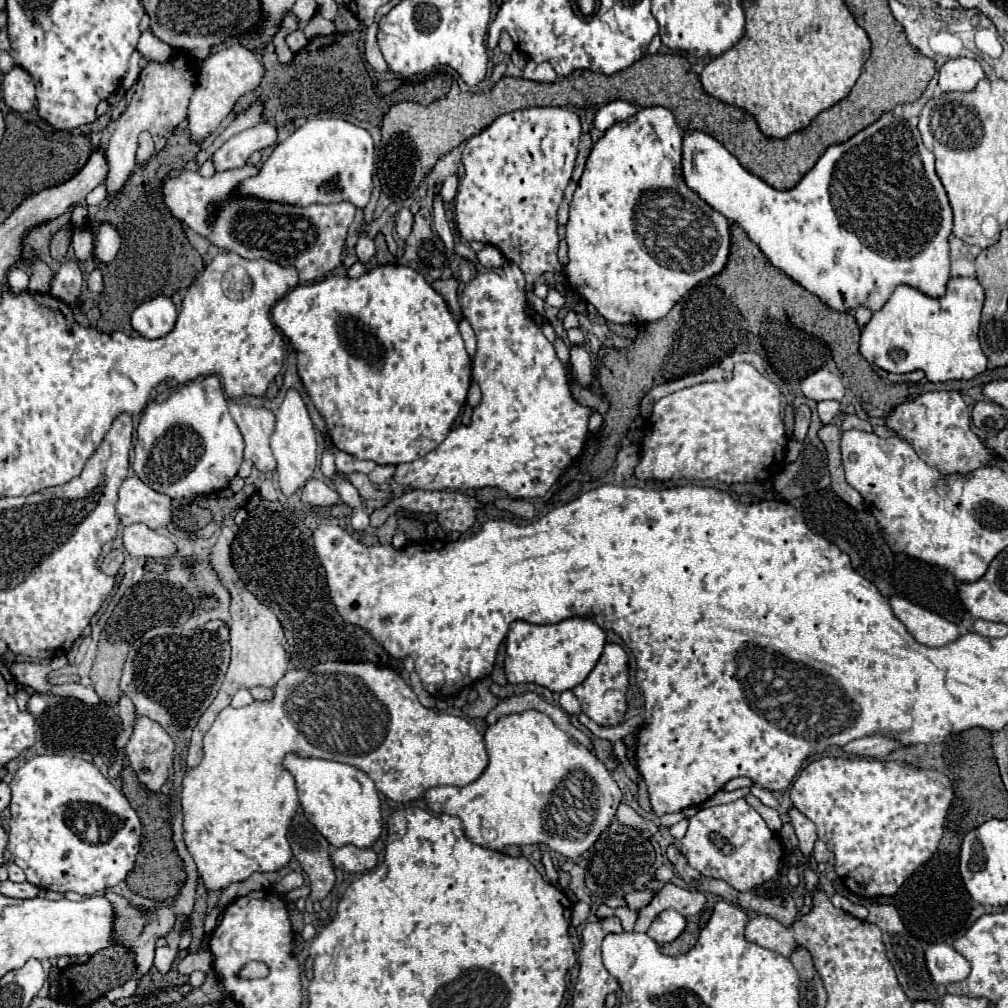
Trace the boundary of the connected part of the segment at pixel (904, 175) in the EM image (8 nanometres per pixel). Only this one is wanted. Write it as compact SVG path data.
M885 113L879 121L875 121L869 127L865 127L863 131L853 135L849 141L839 143L839 145L831 145L821 155L821 159L815 163L815 167L793 189L787 189L787 191L777 191L771 185L767 185L763 179L759 179L757 175L753 175L747 169L743 169L741 163L717 139L713 139L711 135L707 135L707 133L703 133L699 129L693 129L693 131L689 129L683 135L681 171L683 171L683 179L685 179L689 189L693 189L707 205L711 205L715 211L725 215L729 221L735 221L737 225L741 225L743 231L749 235L749 239L755 245L759 245L759 249L767 255L767 259L775 267L785 271L793 281L803 285L807 291L811 291L817 297L821 297L823 303L829 305L831 309L849 311L849 309L857 309L859 305L867 305L871 311L879 311L887 303L887 299L891 297L891 293L895 291L897 285L911 285L911 287L919 289L921 293L925 293L929 297L943 297L945 295L947 281L951 279L951 275L949 275L949 243L947 243L947 237L949 237L951 227L953 227L951 205L947 201L945 189L943 189L935 169L933 169L933 153L923 145L917 127L911 127L905 119L895 117L893 113Z

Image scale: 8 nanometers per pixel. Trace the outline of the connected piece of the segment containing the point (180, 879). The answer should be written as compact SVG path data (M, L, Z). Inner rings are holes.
M125 765L121 779L123 779L123 795L129 799L131 807L137 811L137 815L143 823L141 851L137 855L133 873L127 875L127 887L133 893L139 893L153 901L165 901L167 897L177 897L187 875L183 869L183 861L177 855L177 849L171 839L173 831L171 831L171 813L169 813L169 805L167 805L169 797L163 793L153 793L145 785L141 785L135 771L129 765Z

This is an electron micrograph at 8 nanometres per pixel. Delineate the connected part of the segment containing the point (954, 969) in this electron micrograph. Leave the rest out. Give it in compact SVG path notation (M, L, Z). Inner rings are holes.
M933 943L925 951L929 973L933 975L933 983L949 985L963 981L969 975L969 961L959 955L947 943Z

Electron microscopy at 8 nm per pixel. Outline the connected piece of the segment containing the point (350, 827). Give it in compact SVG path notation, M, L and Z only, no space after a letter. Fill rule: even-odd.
M297 755L285 757L285 767L293 773L297 781L299 801L305 817L315 825L315 829L333 845L355 845L369 849L383 831L381 821L381 801L375 783L367 773L345 763L325 761L325 759L301 759Z

